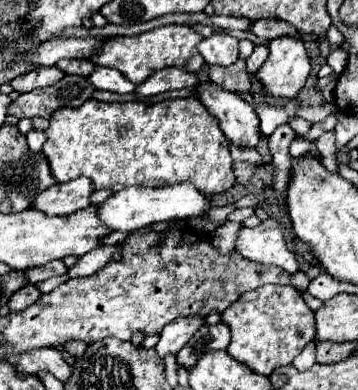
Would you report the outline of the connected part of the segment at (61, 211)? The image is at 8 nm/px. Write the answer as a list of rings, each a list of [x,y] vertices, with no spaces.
[[[77,177],[73,181],[57,183],[45,191],[39,191],[31,201],[31,209],[37,209],[49,217],[71,215],[79,209],[89,207],[91,191],[93,185],[89,185],[89,179]]]

